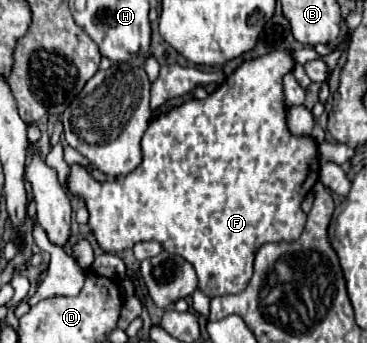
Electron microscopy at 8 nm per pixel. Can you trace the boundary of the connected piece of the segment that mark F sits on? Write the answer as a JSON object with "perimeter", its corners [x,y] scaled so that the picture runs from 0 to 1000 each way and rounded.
{"perimeter":[[[744,149],[711,172],[684,172],[619,224],[564,289],[520,289],[411,353],[384,405],[390,469],[341,516],[313,528],[259,528],[215,481],[188,481],[183,545],[232,586],[243,662],[275,726],[324,738],[362,726],[379,703],[433,703],[450,732],[510,755],[542,808],[542,843],[569,866],[651,854],[689,802],[689,761],[722,708],[798,708],[831,662],[820,615],[826,574],[869,516],[864,417],[847,399],[804,399],[777,364],[777,294],[766,224],[798,201],[782,149]]]}

